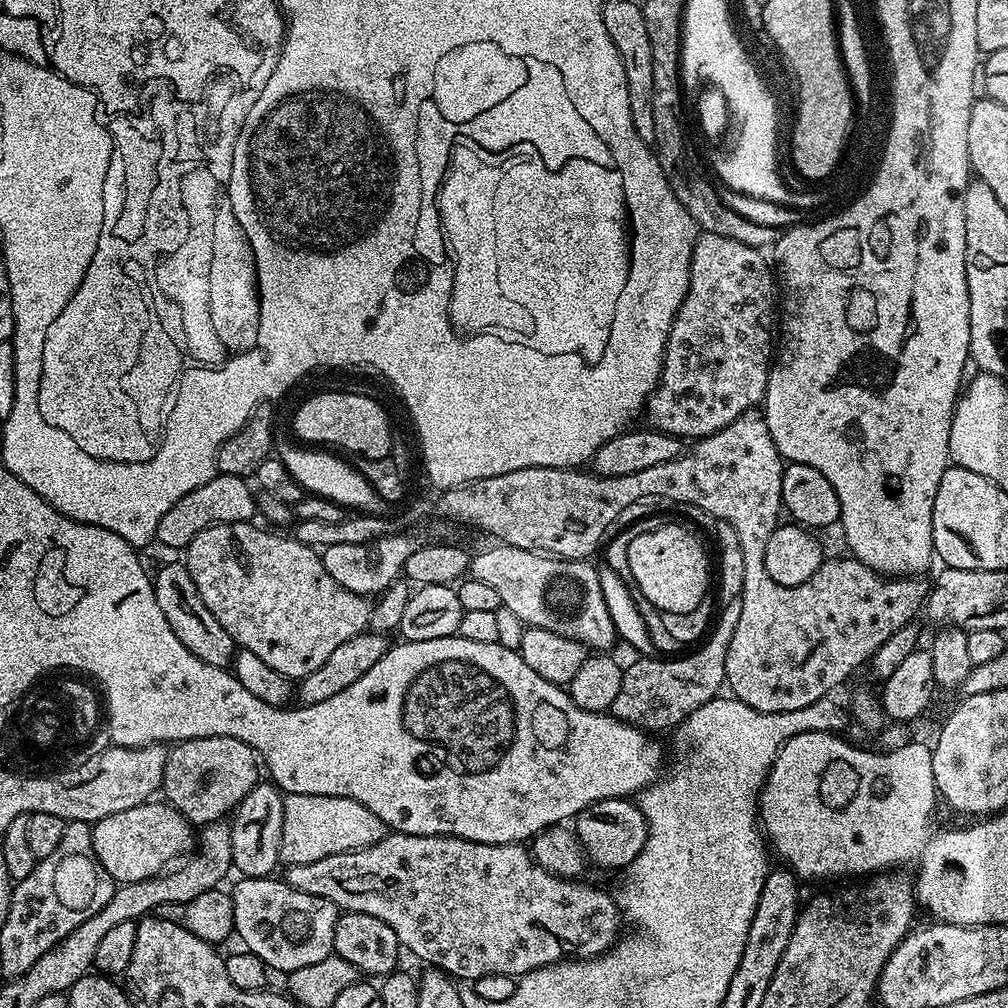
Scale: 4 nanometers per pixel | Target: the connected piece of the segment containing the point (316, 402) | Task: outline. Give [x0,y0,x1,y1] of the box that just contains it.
[292,392,392,459]

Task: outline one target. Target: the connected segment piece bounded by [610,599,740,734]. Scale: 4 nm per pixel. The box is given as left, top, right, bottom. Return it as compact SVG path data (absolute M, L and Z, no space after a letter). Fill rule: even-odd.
M734 599L721 608L718 623L711 629L710 635L692 650L697 652L680 656L677 660L636 658L632 665L627 665L622 686L618 689L618 698L614 698L610 709L611 715L628 721L638 729L656 734L659 728L675 729L690 714L694 714L698 706L706 706L706 702L717 699L726 684L726 650L730 650L730 638L734 638L734 626L738 626L740 601Z

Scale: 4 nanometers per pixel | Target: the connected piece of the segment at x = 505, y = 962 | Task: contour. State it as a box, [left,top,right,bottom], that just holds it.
[286,831,622,982]

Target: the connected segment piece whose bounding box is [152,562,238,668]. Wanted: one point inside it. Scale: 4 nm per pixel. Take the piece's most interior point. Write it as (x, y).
(182, 606)

